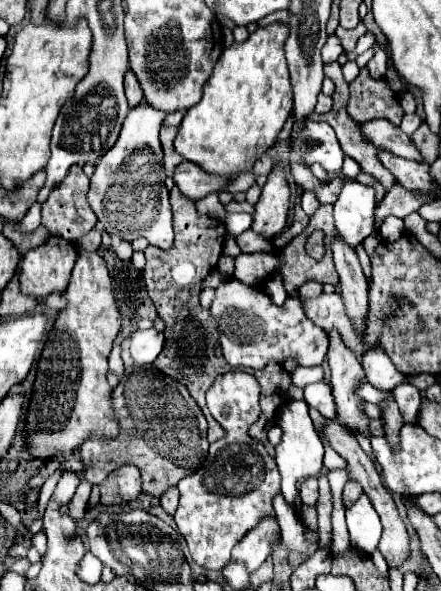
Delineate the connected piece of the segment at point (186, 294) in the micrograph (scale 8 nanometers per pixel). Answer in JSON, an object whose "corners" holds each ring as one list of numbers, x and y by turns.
{"corners":[[175,197,175,209,173,209,173,229,175,229,175,243,171,249,163,251,157,247,145,249,145,285,147,293,157,307,159,317,167,323,165,327,165,349,153,363,155,369,161,373,169,373,171,377,179,379,193,395,197,405,201,407,207,423,209,423,209,443,219,441,225,431,221,425,211,417,207,405,205,405,205,391,211,387,215,377,219,373,227,373,231,367,225,363,221,349,219,349,219,331,217,325,207,309,199,307,199,293,201,293,201,281,205,275,209,275,217,267,217,259,221,255,221,241,225,239,225,227,217,227,219,221,199,215,195,209,195,203,191,199]]}

